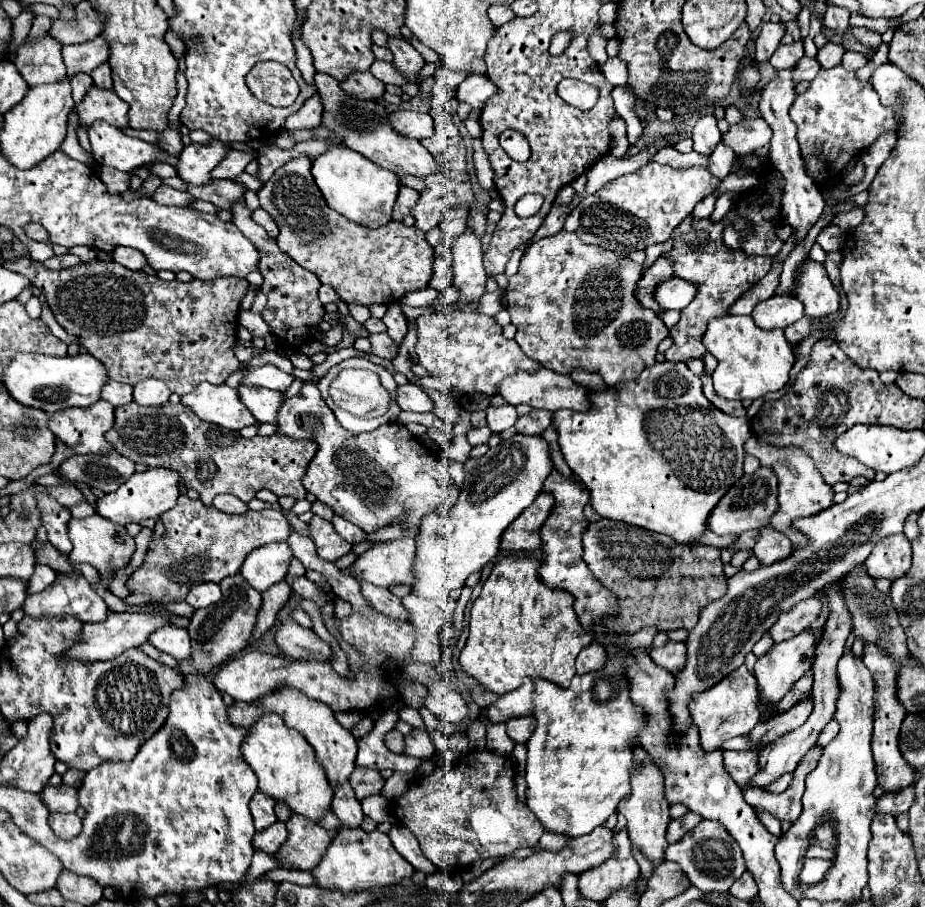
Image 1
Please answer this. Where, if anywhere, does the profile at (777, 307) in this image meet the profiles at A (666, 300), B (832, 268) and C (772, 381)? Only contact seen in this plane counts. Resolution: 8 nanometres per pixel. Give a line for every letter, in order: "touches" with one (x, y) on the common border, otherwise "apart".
A: apart
B: apart
C: touches (764, 328)

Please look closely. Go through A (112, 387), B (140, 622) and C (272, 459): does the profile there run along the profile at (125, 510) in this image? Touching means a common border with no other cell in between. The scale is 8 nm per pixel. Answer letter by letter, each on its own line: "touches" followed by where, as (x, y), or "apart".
A: apart
B: apart
C: touches (172, 470)

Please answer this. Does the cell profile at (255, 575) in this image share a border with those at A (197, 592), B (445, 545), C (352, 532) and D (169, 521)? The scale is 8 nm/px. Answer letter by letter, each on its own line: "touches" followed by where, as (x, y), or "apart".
A: apart
B: apart
C: apart
D: touches (258, 548)

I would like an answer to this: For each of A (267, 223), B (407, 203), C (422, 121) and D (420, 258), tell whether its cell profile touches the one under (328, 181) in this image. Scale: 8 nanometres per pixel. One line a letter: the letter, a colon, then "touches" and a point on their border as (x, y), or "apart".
A: apart
B: touches (395, 201)
C: apart
D: touches (339, 212)

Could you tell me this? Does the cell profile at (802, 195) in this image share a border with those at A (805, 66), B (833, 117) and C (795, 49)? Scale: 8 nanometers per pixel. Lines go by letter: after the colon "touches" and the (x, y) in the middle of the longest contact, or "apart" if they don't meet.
A: touches (793, 76)
B: touches (799, 148)
C: touches (784, 68)

